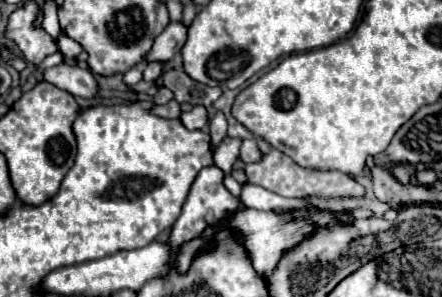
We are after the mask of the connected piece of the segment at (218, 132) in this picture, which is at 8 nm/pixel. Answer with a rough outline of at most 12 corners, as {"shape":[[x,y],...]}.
{"shape":[[223,112],[209,122],[211,152],[227,134]]}

